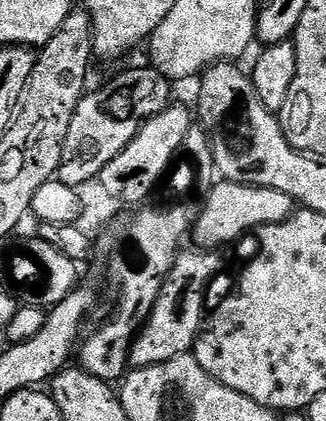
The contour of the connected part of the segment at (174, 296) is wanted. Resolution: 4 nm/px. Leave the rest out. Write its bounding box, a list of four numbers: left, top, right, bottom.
[129,247,221,369]

